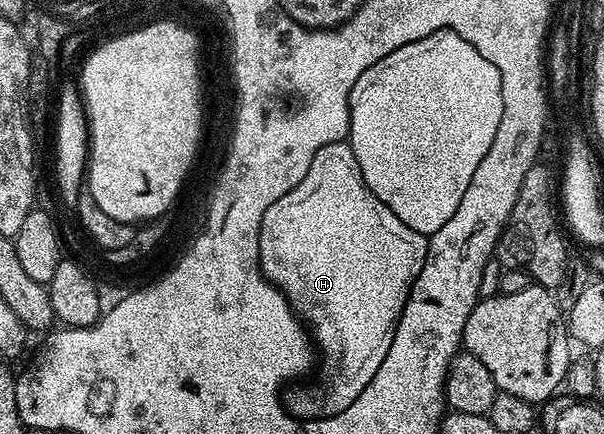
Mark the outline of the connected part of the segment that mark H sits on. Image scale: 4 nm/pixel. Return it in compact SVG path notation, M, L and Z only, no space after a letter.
M348 140L336 141L319 150L315 159L311 159L311 167L307 167L307 175L300 177L296 185L290 185L286 193L283 193L279 199L275 199L271 203L271 207L267 207L263 211L263 223L259 229L261 270L265 278L280 289L281 293L289 300L289 306L293 308L293 312L307 326L311 340L319 350L319 369L321 365L322 371L325 372L317 389L294 391L293 397L296 400L294 410L298 416L334 417L339 411L351 407L351 403L355 403L355 399L359 399L359 391L363 391L363 387L367 387L367 383L371 383L371 379L375 379L375 371L379 371L379 363L383 363L383 359L387 359L387 351L391 351L391 339L395 335L395 327L399 323L401 312L407 303L411 287L423 267L428 250L429 237L419 231L411 231L411 227L407 227L407 223L403 223L403 219L399 219L399 215L395 215L395 211L391 211L391 207L387 207L387 203L379 200L375 191L371 191L371 187L367 187L367 183L363 179L363 171L359 171L359 163L355 163L355 155L351 151Z

